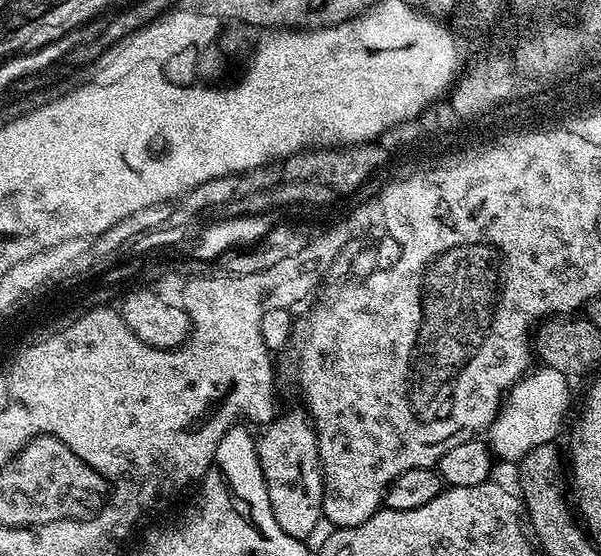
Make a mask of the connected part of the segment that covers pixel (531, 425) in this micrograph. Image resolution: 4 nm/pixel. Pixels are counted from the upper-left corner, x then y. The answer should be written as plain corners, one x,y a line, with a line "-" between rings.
543,365
527,373
510,388
495,419
489,424
486,440
497,459
517,463
530,450
553,443
570,406
570,378
560,370

